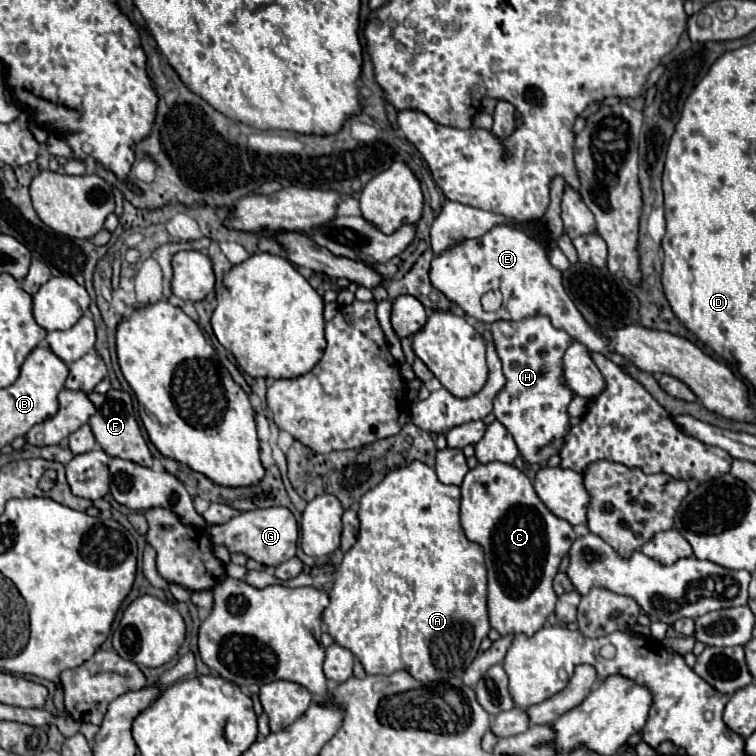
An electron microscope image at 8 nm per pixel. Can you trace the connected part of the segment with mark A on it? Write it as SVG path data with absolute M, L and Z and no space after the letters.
M412 461L410 465L398 467L390 471L374 489L366 491L360 499L360 533L356 543L350 547L350 551L344 553L342 563L336 569L334 587L328 593L330 605L324 611L324 623L328 625L328 633L336 639L338 645L350 649L360 663L364 665L366 673L370 675L392 675L394 671L408 671L418 681L440 681L448 677L462 677L470 661L474 661L482 639L490 631L488 623L488 611L486 611L486 565L484 565L484 551L478 543L468 541L460 527L460 487L458 485L444 485L438 481L432 467L428 467L422 461Z

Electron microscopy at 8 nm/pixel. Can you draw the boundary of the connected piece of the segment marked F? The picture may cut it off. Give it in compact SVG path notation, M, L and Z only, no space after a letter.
M110 389L106 395L98 395L98 393L90 393L90 399L96 405L96 413L94 417L90 417L90 427L92 433L96 437L96 441L100 443L100 447L112 455L112 457L120 457L120 459L130 459L138 465L144 467L152 467L152 453L142 437L142 431L138 427L136 415L134 415L134 405L132 405L132 397L124 391L116 391Z

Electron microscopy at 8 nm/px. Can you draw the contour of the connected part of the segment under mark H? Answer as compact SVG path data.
M540 315L540 317L526 317L520 321L504 321L498 319L490 323L490 333L494 339L496 353L502 361L502 373L506 377L506 385L500 393L494 397L494 415L496 419L512 433L520 455L538 465L546 465L548 459L564 447L564 437L570 431L570 415L568 415L568 405L574 399L574 391L566 385L564 379L564 363L562 357L570 343L574 343L574 337L570 337L564 329L558 329L552 325L550 317Z

